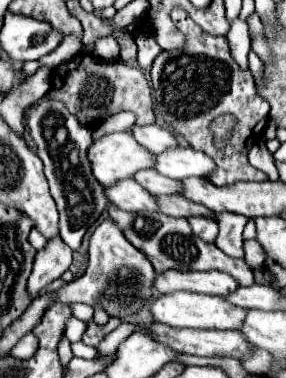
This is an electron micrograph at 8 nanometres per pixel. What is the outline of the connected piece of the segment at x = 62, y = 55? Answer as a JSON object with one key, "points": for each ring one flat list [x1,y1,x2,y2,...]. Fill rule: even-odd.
{"points":[[70,35,70,37,64,37,62,43,56,47,56,51,52,51,50,55,46,55,44,59,38,59,42,67,48,67,48,69,54,69,58,67,60,63,64,61,70,61,76,53,80,51,80,39]]}

